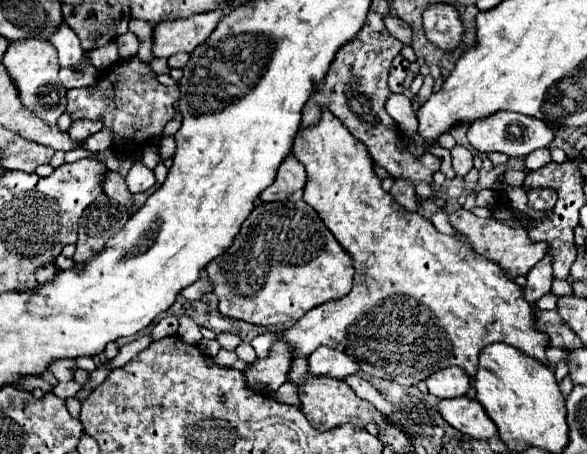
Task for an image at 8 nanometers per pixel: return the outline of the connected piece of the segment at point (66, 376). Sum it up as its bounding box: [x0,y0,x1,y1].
[49,359,77,381]

